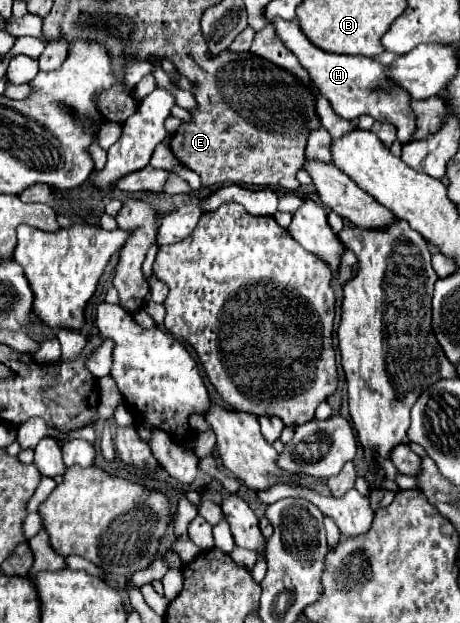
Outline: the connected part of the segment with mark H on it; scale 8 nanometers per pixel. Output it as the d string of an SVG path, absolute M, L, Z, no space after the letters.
M276 17L272 25L276 29L276 35L282 39L282 43L298 57L298 63L308 71L314 87L330 101L330 107L338 117L358 119L358 115L370 115L376 121L386 121L396 125L400 143L410 141L410 135L414 133L414 111L410 109L412 97L406 93L406 89L402 89L396 81L392 81L386 75L386 65L374 61L372 57L334 55L318 49L302 33L296 19L284 21Z

